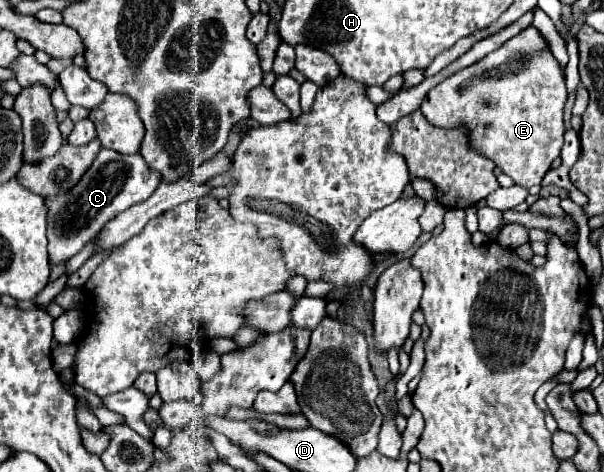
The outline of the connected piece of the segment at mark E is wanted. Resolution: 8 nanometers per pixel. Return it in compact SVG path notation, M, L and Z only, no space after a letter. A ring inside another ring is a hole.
M534 27L524 29L510 41L506 41L500 49L488 53L478 63L450 75L436 87L432 87L426 93L424 103L420 105L420 111L424 117L438 127L452 129L452 127L466 127L470 131L470 147L482 153L484 157L492 159L508 177L514 179L516 185L522 185L526 189L540 185L542 177L550 169L550 163L560 157L560 149L564 143L564 121L562 121L562 109L566 103L566 85L562 71L552 57L548 49L548 57L536 55L540 51L546 51L546 41L542 41L540 33Z

